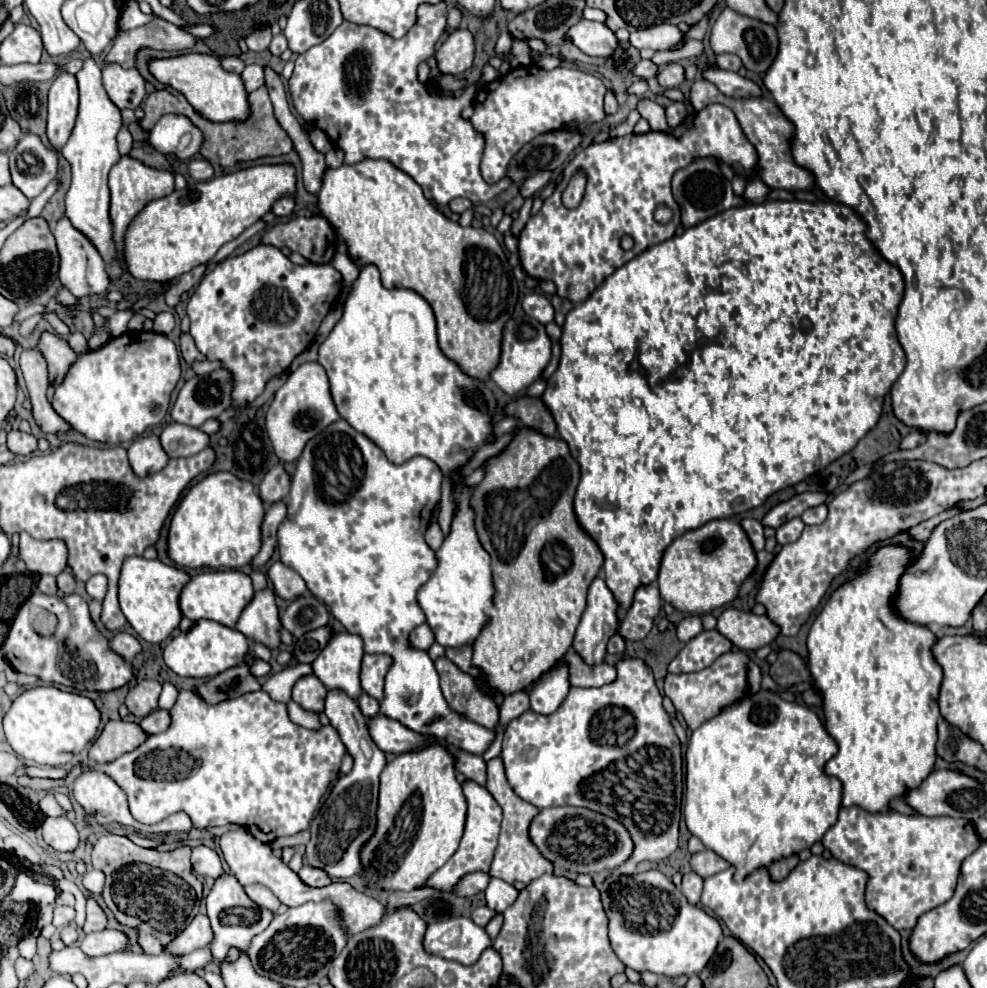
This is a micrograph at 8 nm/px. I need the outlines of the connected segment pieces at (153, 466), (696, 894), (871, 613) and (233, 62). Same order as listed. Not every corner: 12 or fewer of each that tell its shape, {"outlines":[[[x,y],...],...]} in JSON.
{"outlines":[[[158,436],[134,440],[128,458],[138,476],[170,460]],[[696,872],[682,878],[682,894],[690,904],[702,896],[702,878]],[[882,546],[808,634],[824,772],[888,812],[936,762],[936,636]],[[236,56],[220,58],[220,64],[228,72],[240,74],[244,62]]]}

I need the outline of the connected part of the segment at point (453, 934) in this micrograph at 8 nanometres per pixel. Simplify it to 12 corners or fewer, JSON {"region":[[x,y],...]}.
{"region":[[470,918],[430,924],[430,954],[474,964],[492,938]]}

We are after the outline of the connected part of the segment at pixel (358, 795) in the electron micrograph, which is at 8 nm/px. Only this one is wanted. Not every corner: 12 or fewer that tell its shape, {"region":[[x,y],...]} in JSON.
{"region":[[344,692],[324,712],[352,754],[310,824],[306,864],[360,874],[386,758]]}

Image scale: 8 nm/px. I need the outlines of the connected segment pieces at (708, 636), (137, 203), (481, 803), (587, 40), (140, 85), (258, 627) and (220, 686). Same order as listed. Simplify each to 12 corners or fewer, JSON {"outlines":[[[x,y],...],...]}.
{"outlines":[[[718,630],[692,638],[668,664],[668,672],[696,672],[732,650]],[[122,156],[108,176],[116,258],[152,200],[174,192],[174,174]],[[474,780],[458,850],[426,886],[450,892],[460,876],[488,872],[502,808]],[[580,20],[568,36],[584,54],[612,60],[620,58],[616,34],[602,22]],[[104,64],[102,84],[120,108],[138,108],[146,98],[136,68]],[[272,590],[256,592],[236,630],[274,650],[280,620]],[[248,664],[210,678],[196,692],[206,702],[260,690]]]}

